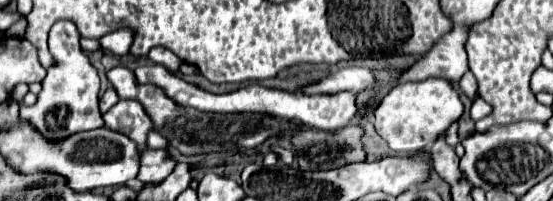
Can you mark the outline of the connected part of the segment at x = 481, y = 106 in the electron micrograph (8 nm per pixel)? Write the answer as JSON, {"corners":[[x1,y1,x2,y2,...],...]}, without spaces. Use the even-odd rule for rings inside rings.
{"corners":[[476,97,476,99,474,99,474,103,472,103,472,111,470,111,470,115,472,115,472,119,474,119,474,121,478,121,478,119,482,119,484,115,488,115,490,111,492,111,492,107,490,107,484,99]]}

